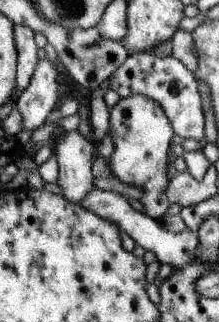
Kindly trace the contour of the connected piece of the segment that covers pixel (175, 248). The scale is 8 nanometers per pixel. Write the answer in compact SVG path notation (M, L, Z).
M93 188L80 199L78 205L96 216L114 223L119 230L123 230L132 239L134 245L140 246L145 251L152 252L158 262L166 263L173 269L181 269L188 266L197 256L199 242L196 231L189 230L187 227L182 231L173 233L166 231L166 229L162 228L160 222L152 220L144 213L132 209L128 205L127 200L118 193Z

